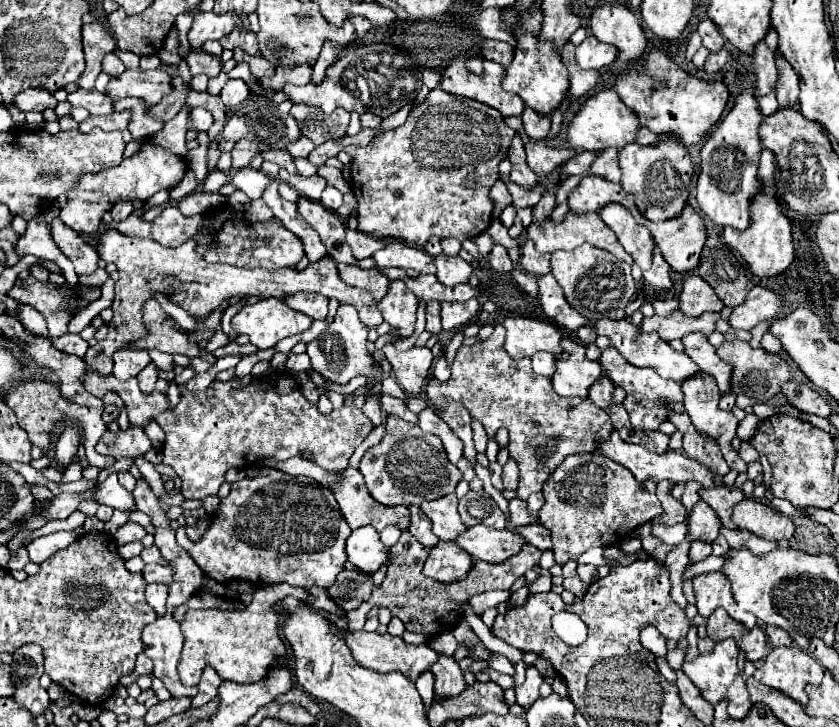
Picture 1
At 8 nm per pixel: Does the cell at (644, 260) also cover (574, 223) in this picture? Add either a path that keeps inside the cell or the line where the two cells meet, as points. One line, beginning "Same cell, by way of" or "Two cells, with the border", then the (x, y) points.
Two cells, with the border (598, 212), (599, 217), (608, 225), (608, 228), (615, 232), (619, 243), (631, 255), (633, 262)

